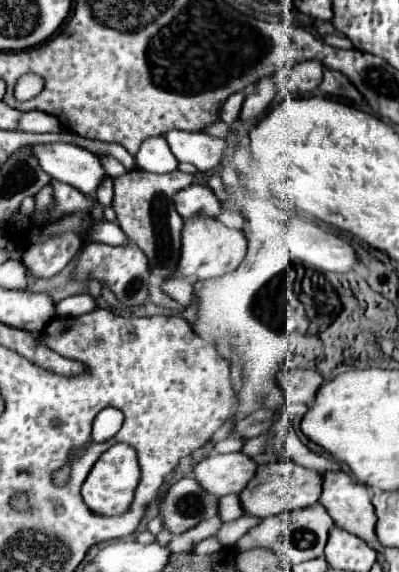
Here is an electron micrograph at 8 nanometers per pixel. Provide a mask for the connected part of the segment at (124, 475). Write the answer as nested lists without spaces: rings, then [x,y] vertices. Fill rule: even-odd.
[[[115,444],[97,460],[93,470],[89,472],[89,476],[81,488],[81,496],[95,514],[121,516],[121,514],[129,512],[129,506],[133,504],[133,496],[135,496],[139,478],[141,478],[141,472],[139,472],[135,450],[129,444]]]

